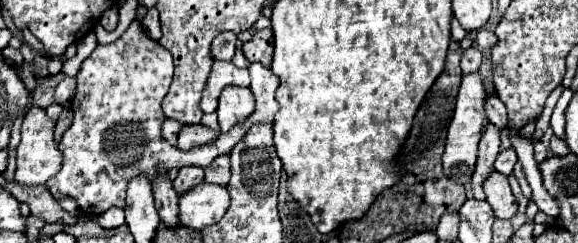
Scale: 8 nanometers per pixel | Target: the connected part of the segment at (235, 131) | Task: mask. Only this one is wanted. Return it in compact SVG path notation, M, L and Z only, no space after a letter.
M134 19L130 27L114 43L96 45L88 59L80 65L76 75L76 95L72 99L74 121L60 141L64 155L60 173L46 183L48 191L60 197L74 197L78 207L86 213L100 215L110 207L124 207L126 185L136 173L146 173L150 179L158 169L200 165L206 167L218 155L226 155L254 123L272 123L278 113L278 101L274 97L278 89L278 77L260 63L250 63L250 89L256 99L256 109L246 123L238 123L228 133L220 133L216 141L206 143L194 151L180 151L162 139L162 99L170 87L174 65L172 55L158 41L148 37L140 19Z

